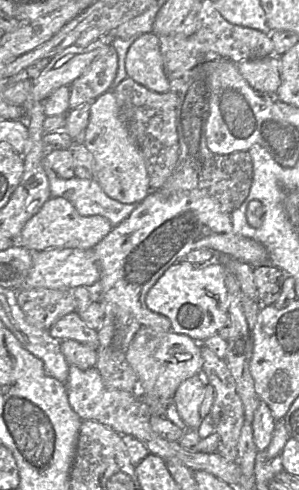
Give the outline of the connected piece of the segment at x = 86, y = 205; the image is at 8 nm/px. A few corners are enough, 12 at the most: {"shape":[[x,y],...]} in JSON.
{"shape":[[43,161],[52,197],[113,227],[138,204],[104,193],[95,179],[64,179]]}

